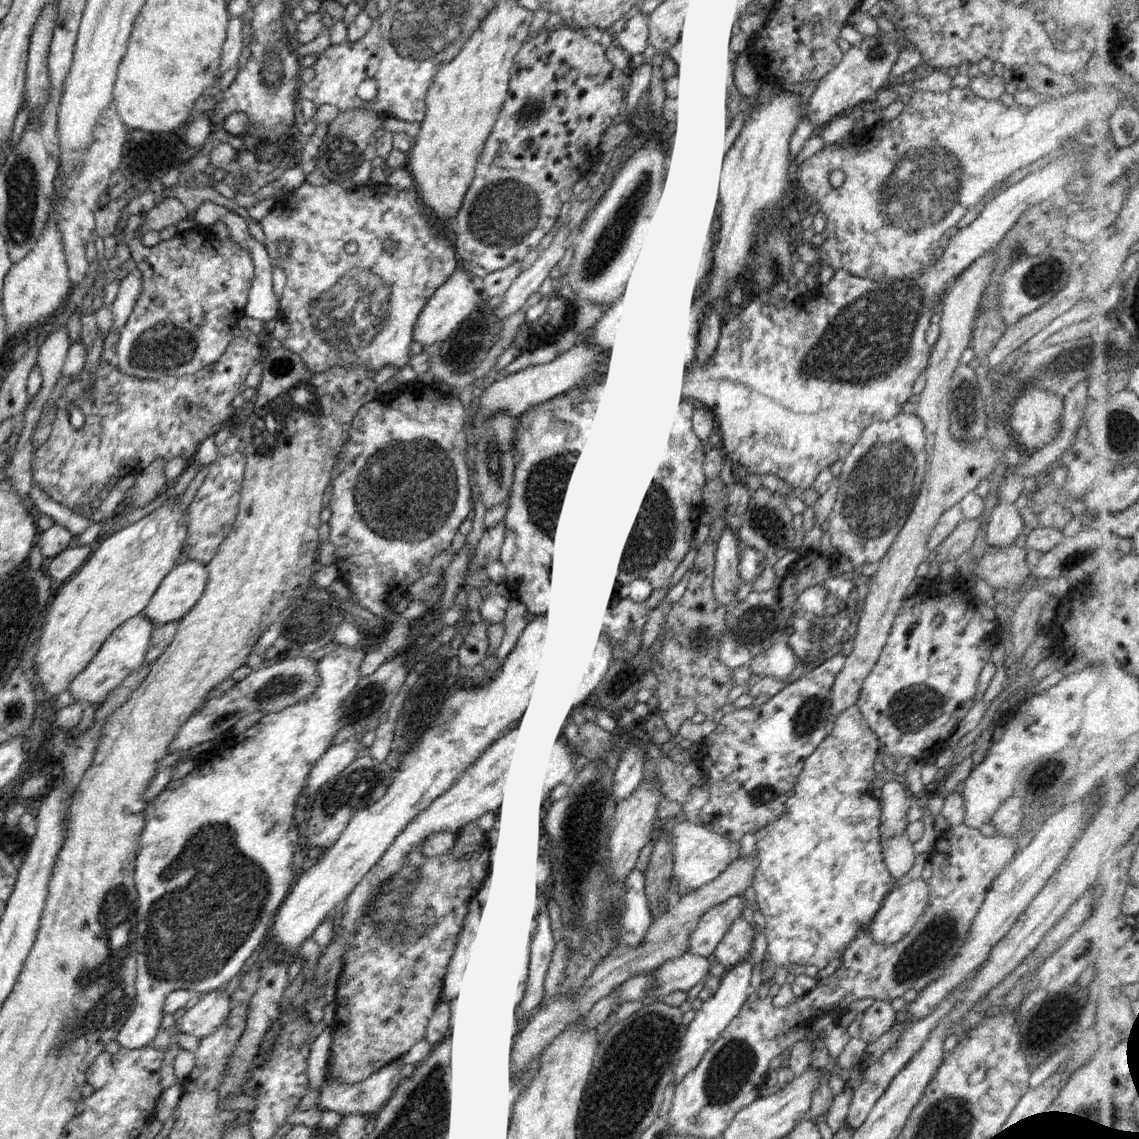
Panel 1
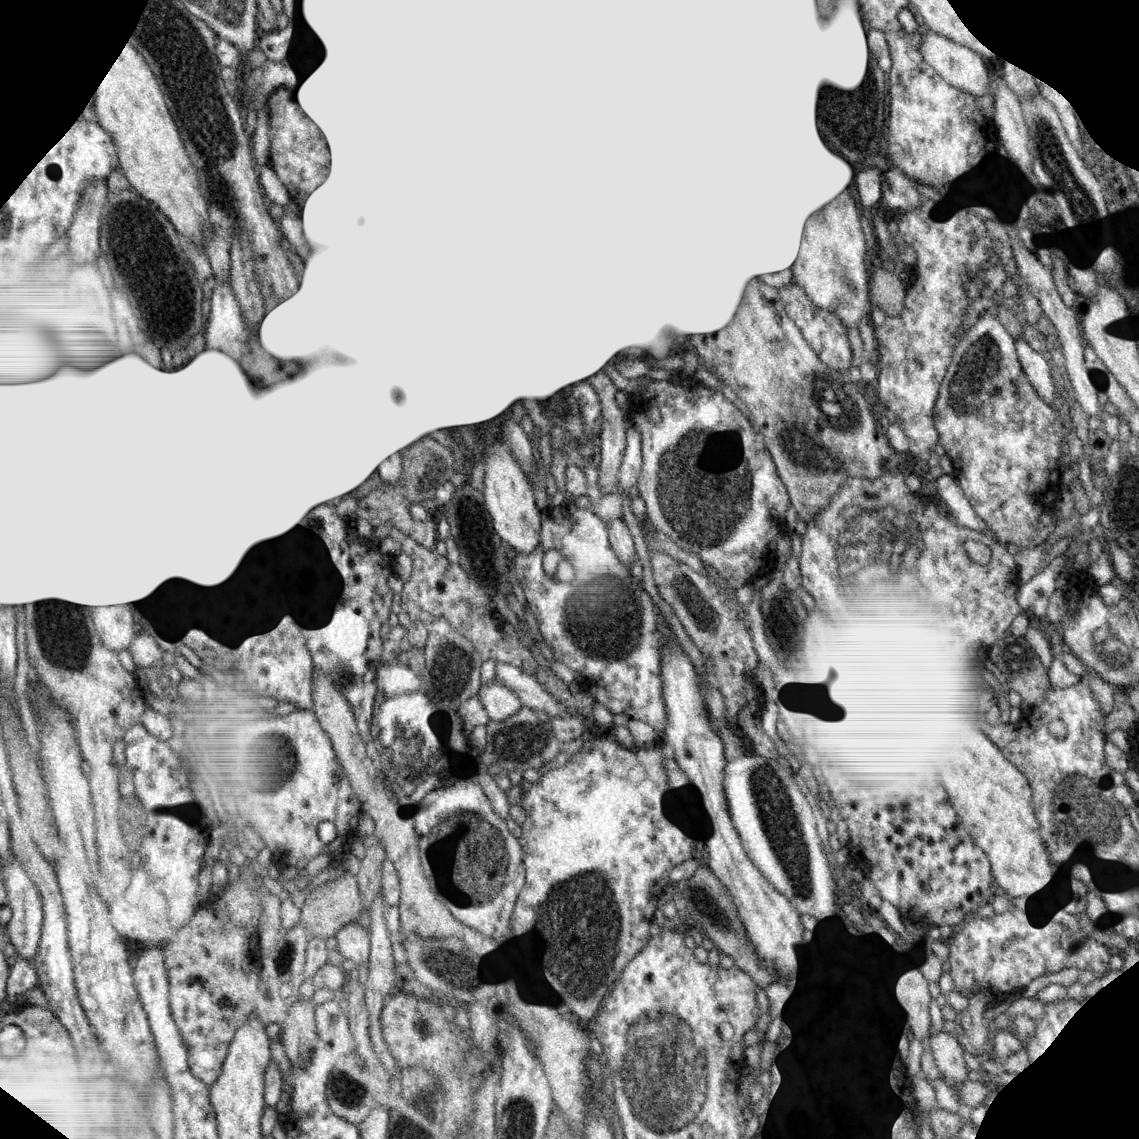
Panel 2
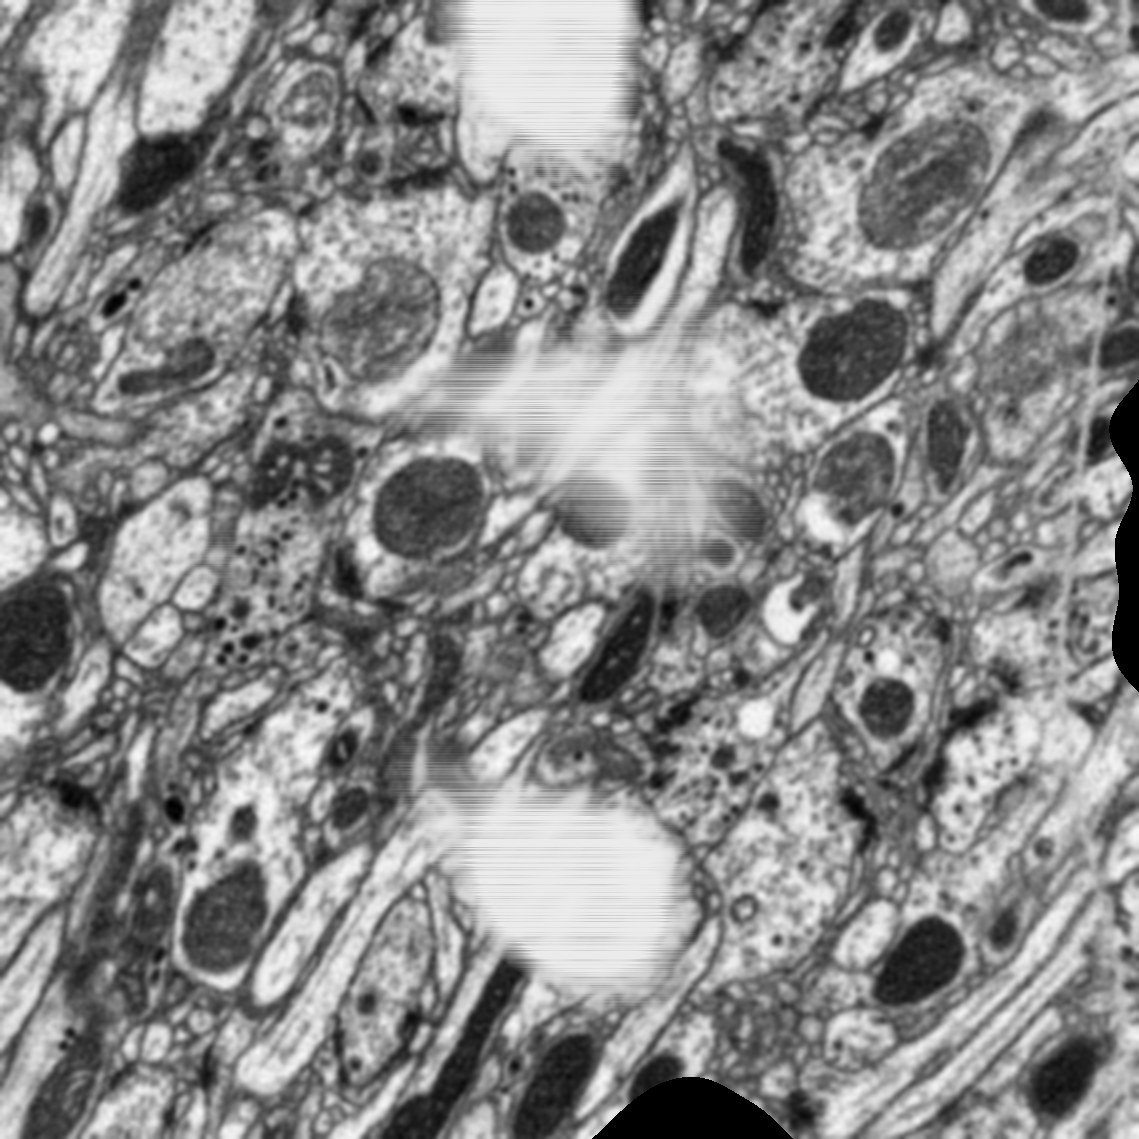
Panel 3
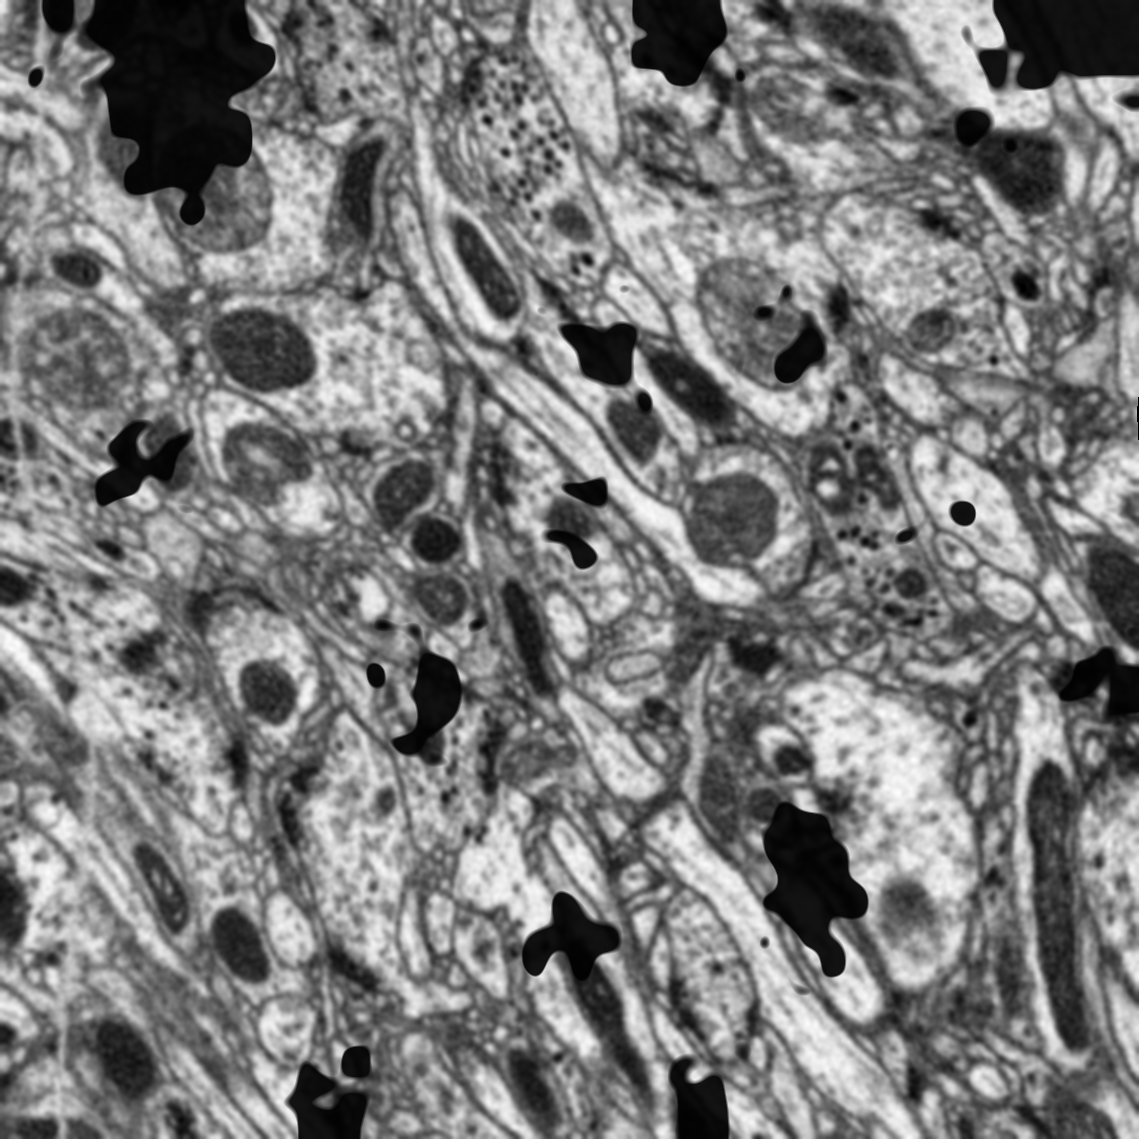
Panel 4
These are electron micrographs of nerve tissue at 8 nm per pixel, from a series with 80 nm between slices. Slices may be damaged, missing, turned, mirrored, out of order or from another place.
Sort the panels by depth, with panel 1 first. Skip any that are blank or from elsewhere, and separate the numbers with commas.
1, 2, 3, 4

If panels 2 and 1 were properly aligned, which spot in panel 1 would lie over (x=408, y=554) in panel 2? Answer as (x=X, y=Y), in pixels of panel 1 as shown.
(x=680, y=728)

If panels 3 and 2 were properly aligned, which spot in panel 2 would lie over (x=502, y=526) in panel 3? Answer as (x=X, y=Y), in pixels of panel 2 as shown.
(x=647, y=535)

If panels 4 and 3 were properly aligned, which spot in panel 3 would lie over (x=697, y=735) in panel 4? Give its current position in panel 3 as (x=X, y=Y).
(x=417, y=730)

